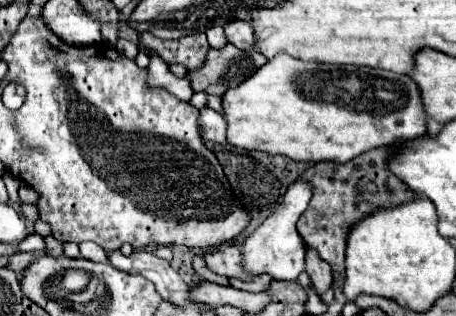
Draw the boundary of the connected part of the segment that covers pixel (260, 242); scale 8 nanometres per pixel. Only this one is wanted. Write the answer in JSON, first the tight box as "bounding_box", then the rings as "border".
{"bounding_box":[243,179,309,281],"border":[[[297,179],[289,185],[281,205],[261,223],[261,227],[257,227],[253,235],[249,235],[249,239],[243,245],[243,267],[247,271],[257,275],[269,273],[273,279],[279,281],[295,281],[299,277],[299,273],[305,269],[305,243],[297,233],[295,223],[305,211],[309,195],[309,183],[303,183],[303,179]]]}

